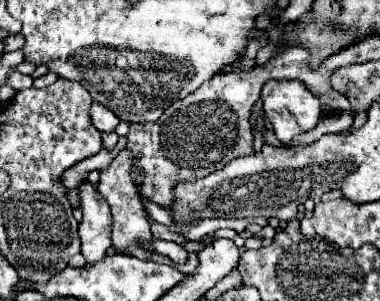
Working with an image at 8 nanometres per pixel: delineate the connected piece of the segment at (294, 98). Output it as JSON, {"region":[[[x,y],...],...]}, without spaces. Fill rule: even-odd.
{"region":[[[286,79],[268,81],[262,89],[262,101],[264,101],[264,111],[268,115],[268,121],[272,123],[272,129],[282,143],[290,143],[292,137],[308,129],[314,129],[322,117],[320,99],[314,97],[302,81],[286,81]]]}

